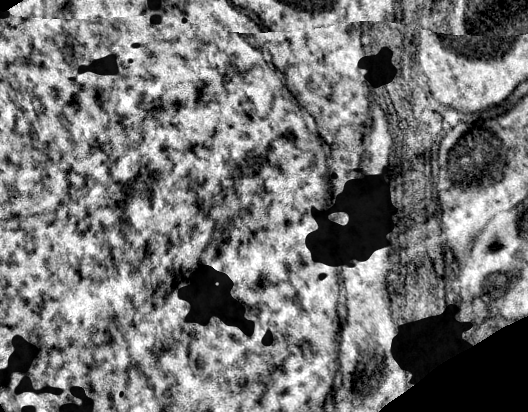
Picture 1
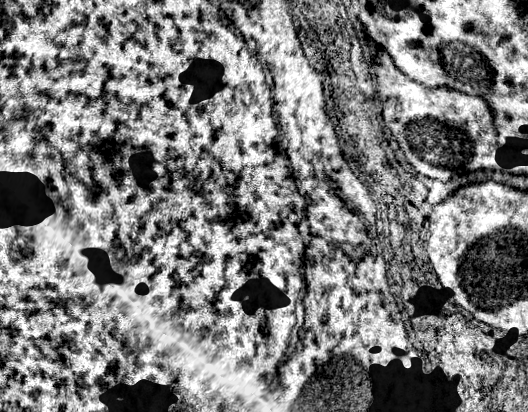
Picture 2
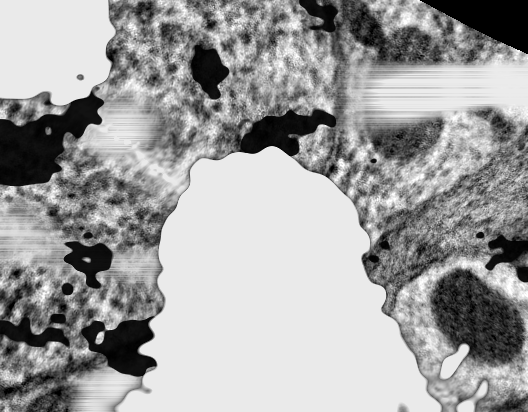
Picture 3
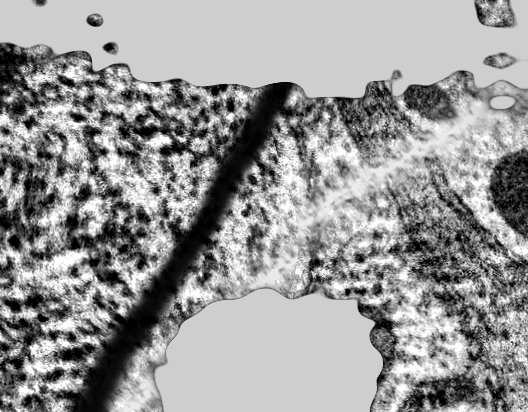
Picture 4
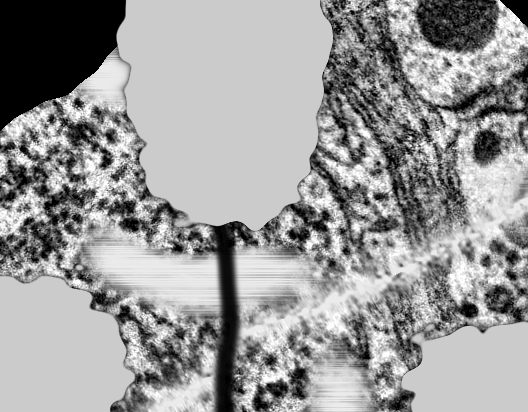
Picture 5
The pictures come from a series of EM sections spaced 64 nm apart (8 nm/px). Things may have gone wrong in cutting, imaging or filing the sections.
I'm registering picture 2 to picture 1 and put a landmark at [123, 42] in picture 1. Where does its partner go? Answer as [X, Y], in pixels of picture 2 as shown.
[186, 400]

